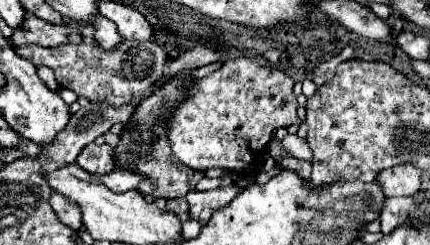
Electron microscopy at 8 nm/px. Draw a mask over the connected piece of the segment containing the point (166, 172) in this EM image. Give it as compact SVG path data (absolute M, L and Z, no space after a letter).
M188 69L184 73L178 73L170 77L164 85L160 85L154 93L146 95L134 109L130 121L124 125L120 133L120 143L112 149L116 169L126 169L126 171L136 171L142 173L144 179L138 185L140 195L152 195L152 197L164 197L164 199L174 199L174 197L184 197L194 189L194 185L204 177L202 171L194 170L182 163L172 155L170 151L170 141L168 141L168 119L174 113L174 109L190 97L190 89L194 87L198 79L192 75L194 71Z

